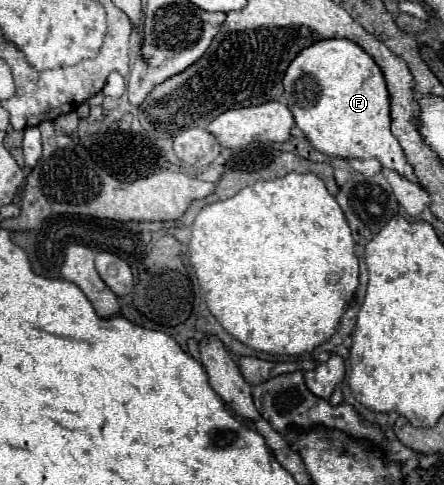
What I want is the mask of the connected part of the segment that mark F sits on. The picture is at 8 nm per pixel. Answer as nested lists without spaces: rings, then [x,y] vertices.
[[[344,38],[318,40],[316,44],[298,52],[298,56],[290,62],[290,68],[286,68],[282,84],[284,84],[284,100],[292,110],[294,124],[306,134],[314,150],[336,158],[360,158],[360,160],[378,158],[384,168],[392,168],[400,176],[418,182],[398,140],[390,132],[390,102],[382,70],[358,44]]]

